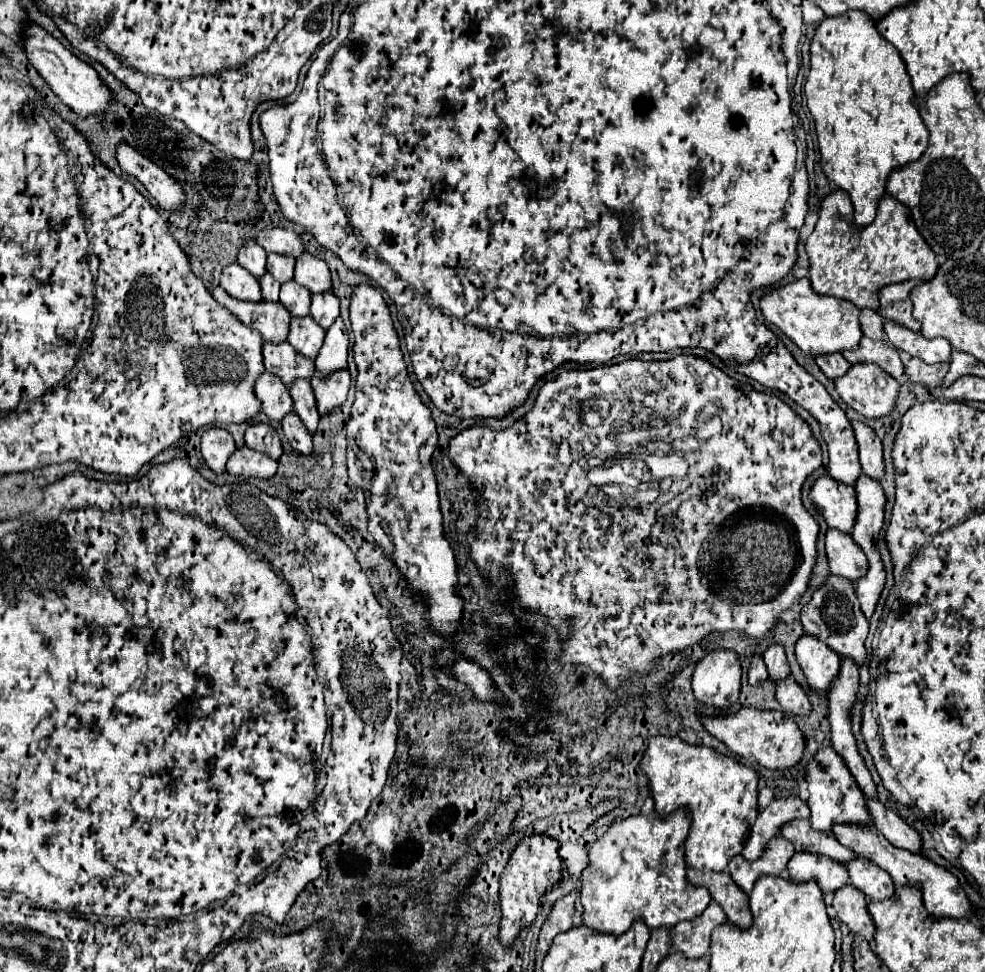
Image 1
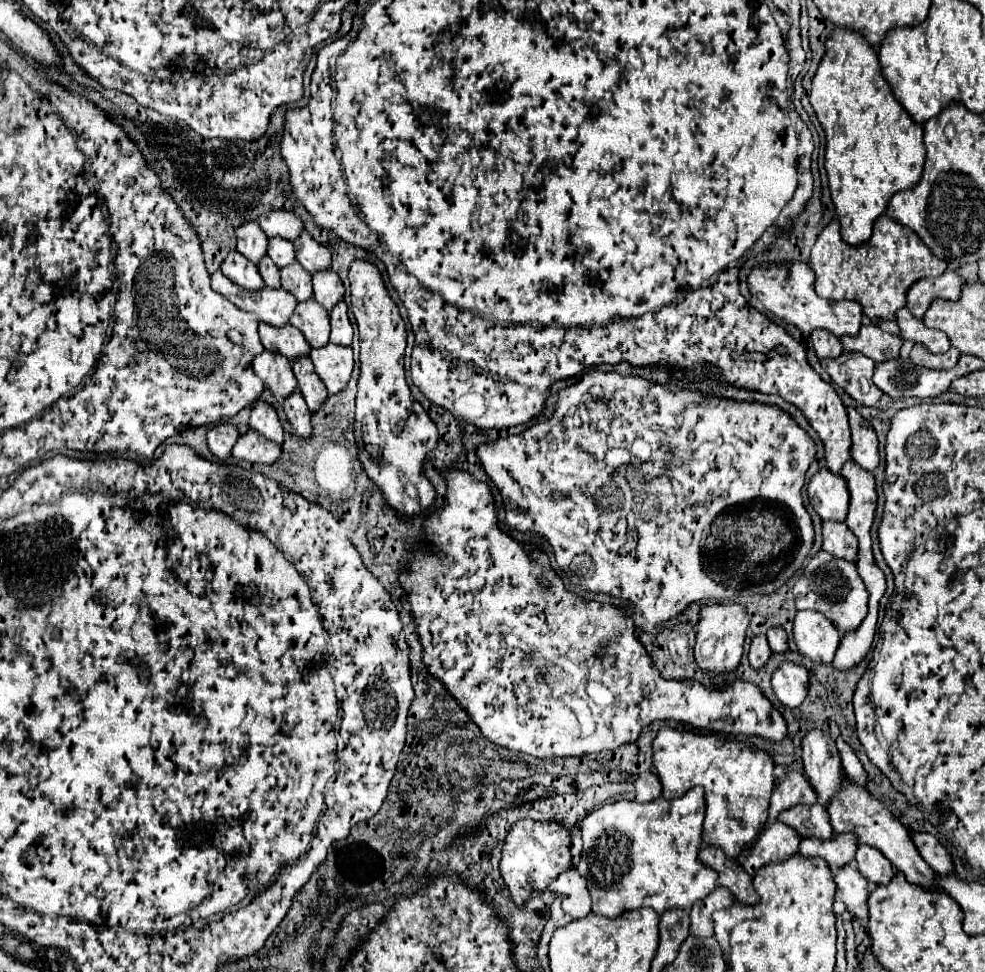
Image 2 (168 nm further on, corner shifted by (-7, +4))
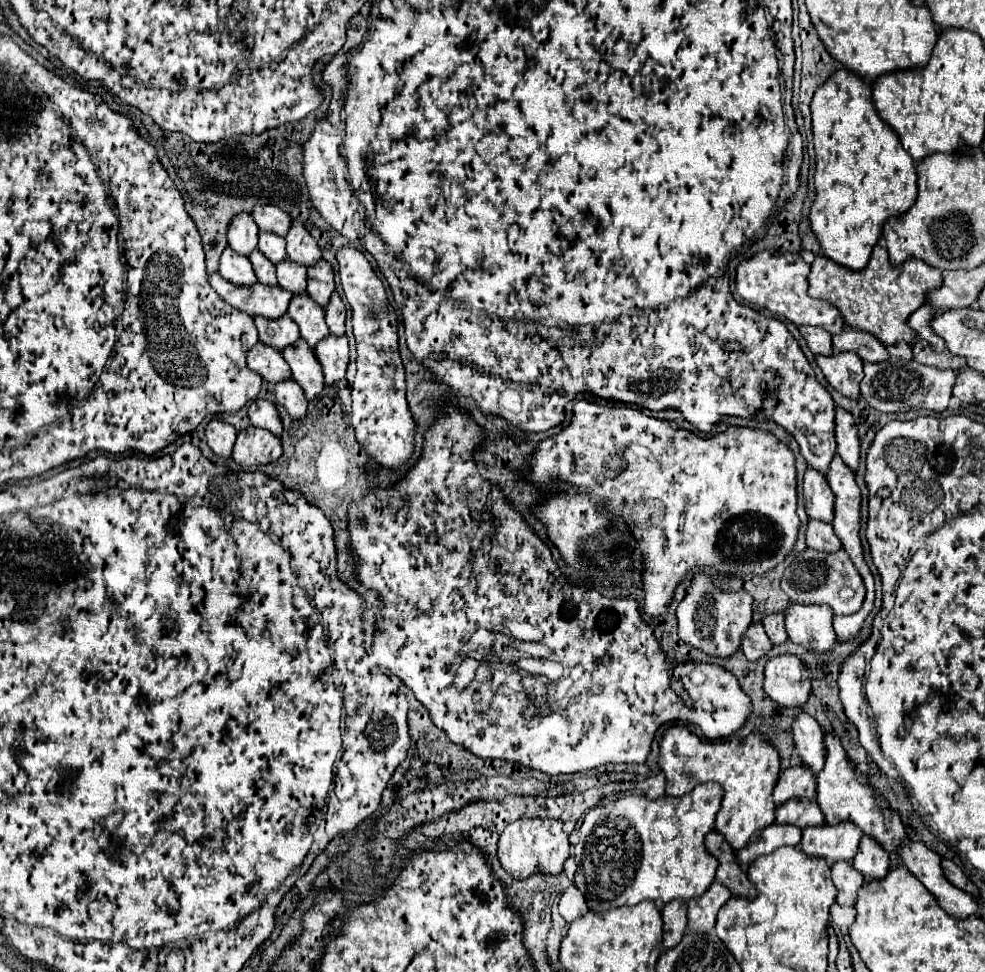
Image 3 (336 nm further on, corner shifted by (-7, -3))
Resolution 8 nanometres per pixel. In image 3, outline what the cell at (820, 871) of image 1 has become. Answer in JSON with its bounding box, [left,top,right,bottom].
[800,822,862,864]

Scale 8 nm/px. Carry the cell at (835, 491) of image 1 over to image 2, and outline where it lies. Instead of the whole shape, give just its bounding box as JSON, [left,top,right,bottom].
[808,467,850,521]

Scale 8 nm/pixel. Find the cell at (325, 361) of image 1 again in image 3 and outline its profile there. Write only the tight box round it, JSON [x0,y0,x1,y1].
[324,292,346,336]

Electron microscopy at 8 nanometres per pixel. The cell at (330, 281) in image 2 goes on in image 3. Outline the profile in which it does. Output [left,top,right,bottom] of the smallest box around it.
[306,260,334,306]

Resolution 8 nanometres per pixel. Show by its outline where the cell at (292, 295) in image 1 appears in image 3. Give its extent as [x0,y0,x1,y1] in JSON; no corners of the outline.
[276,258,306,294]

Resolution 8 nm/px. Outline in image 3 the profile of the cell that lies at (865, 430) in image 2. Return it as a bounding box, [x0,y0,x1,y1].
[834,406,860,470]

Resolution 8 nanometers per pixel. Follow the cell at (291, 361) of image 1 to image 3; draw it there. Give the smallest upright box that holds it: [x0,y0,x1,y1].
[254,314,300,350]

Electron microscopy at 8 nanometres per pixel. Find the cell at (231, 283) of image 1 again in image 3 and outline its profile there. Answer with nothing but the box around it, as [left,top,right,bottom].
[220,246,256,286]

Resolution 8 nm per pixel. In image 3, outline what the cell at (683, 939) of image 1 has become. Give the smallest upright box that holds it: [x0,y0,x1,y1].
[688,882,730,932]

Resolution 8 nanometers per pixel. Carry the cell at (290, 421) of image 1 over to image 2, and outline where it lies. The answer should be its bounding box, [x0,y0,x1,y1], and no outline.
[284,389,312,439]

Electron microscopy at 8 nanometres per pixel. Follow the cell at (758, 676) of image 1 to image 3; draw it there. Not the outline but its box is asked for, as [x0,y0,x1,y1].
[742,622,772,660]

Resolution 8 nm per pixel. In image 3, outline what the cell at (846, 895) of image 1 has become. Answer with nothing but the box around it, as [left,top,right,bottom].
[832,862,864,906]

